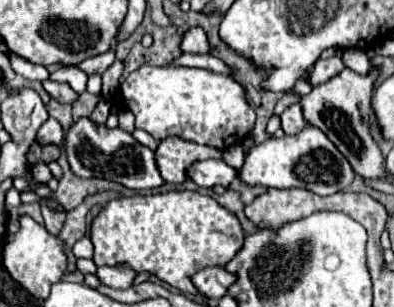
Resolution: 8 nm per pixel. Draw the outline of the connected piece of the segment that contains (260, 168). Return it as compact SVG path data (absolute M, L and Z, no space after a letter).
M307 125L297 135L287 135L281 139L269 137L261 145L255 145L251 153L245 157L245 165L241 169L241 179L249 185L265 185L275 189L287 187L303 187L317 195L333 195L343 191L353 181L353 171L341 151L327 139L327 135Z

